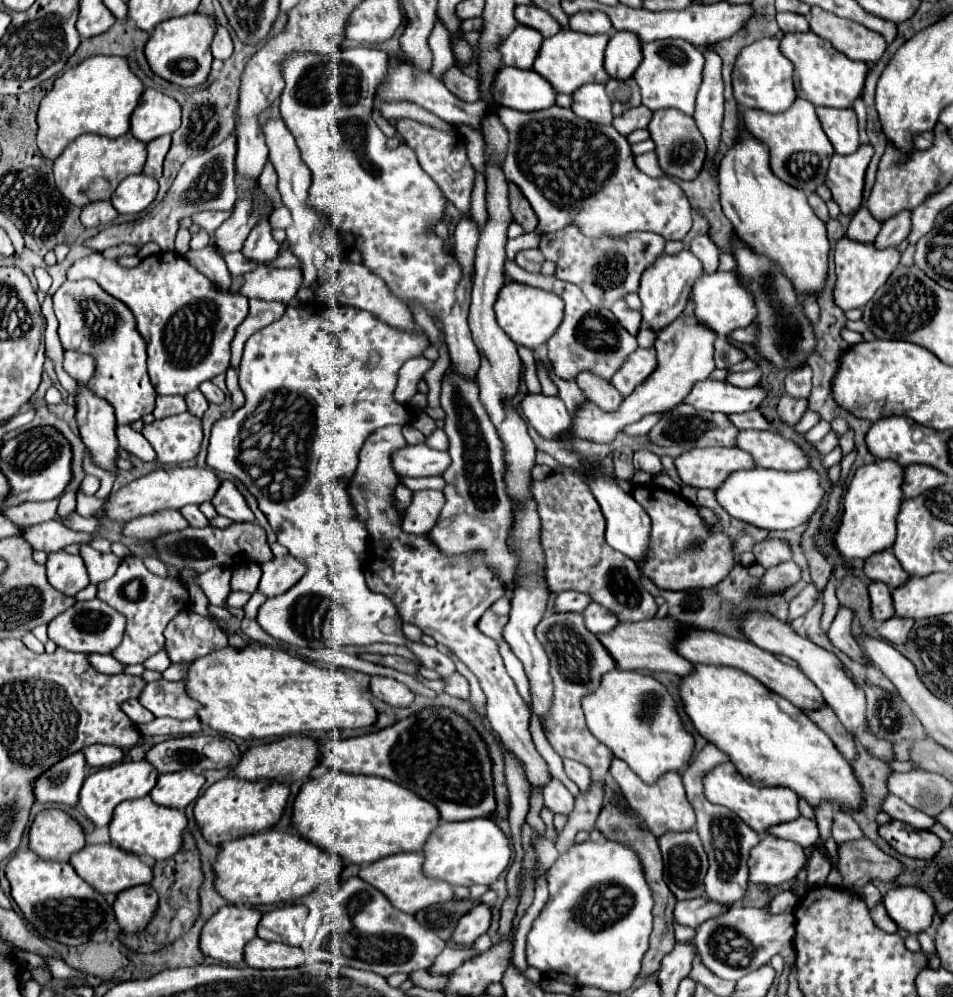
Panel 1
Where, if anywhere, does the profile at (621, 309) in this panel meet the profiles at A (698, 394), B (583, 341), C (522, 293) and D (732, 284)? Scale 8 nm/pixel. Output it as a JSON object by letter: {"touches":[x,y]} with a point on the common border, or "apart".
{"A":"apart","B":{"touches":[620,324]},"C":"apart","D":"apart"}

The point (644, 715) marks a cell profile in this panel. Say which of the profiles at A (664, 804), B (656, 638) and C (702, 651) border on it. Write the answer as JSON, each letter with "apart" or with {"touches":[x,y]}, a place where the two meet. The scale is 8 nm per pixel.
{"A":{"touches":[638,775]},"B":{"touches":[633,670]},"C":"apart"}

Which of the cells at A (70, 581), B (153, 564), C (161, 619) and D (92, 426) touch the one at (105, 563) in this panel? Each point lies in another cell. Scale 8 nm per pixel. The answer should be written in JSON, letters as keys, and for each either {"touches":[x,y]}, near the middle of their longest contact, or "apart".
{"A":{"touches":[86,567]},"B":"apart","C":{"touches":[111,575]},"D":"apart"}

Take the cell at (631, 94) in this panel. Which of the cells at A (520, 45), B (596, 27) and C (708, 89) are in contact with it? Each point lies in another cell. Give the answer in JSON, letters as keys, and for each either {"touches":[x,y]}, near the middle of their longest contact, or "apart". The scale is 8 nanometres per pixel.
{"A":"apart","B":"apart","C":"apart"}

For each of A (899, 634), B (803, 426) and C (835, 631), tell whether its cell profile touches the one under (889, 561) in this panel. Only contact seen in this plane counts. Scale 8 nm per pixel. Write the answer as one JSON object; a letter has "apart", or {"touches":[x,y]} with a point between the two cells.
{"A":"apart","B":"apart","C":"apart"}

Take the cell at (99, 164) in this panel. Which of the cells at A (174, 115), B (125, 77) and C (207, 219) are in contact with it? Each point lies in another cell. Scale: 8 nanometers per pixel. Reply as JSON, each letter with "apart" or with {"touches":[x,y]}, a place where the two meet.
{"A":{"touches":[137,137]},"B":{"touches":[92,133]},"C":"apart"}

